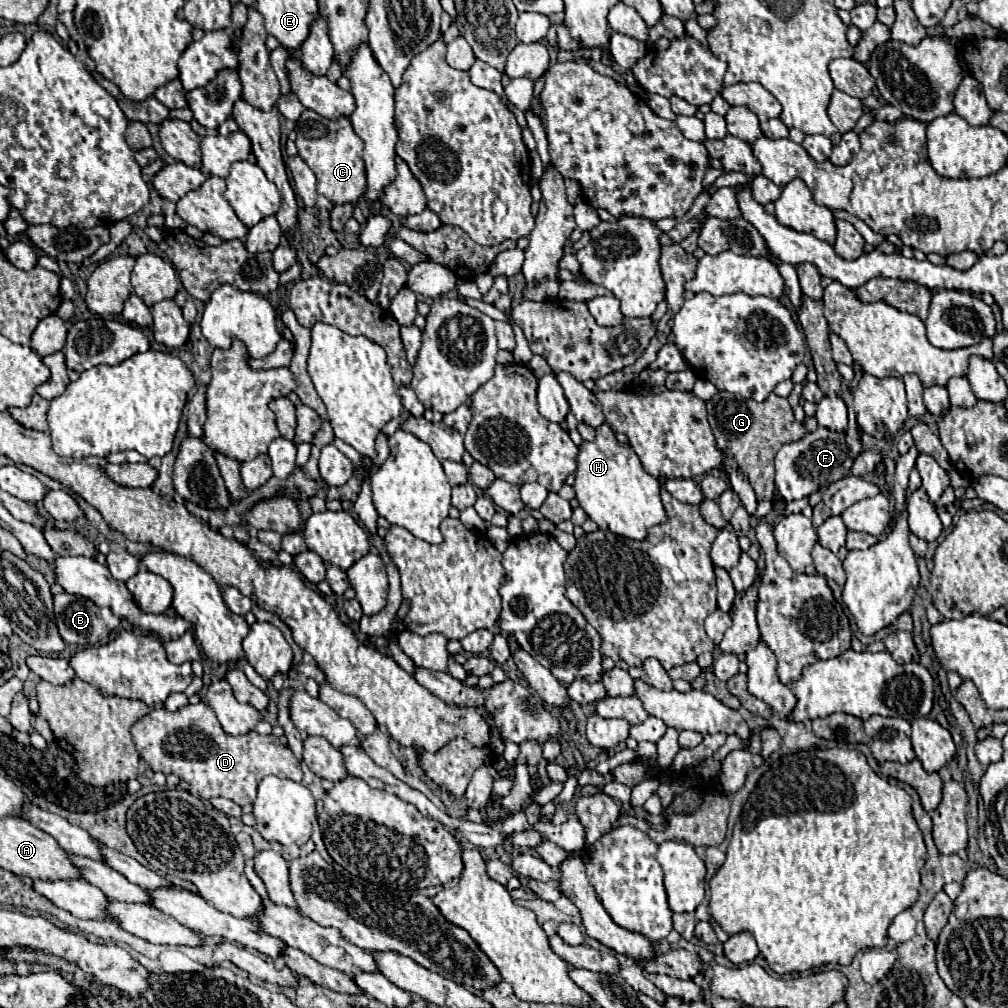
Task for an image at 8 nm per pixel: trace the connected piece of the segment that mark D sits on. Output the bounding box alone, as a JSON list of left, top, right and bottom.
[132,702,302,806]

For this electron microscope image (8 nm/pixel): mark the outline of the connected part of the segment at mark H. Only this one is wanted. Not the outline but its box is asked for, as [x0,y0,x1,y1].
[574,424,666,540]

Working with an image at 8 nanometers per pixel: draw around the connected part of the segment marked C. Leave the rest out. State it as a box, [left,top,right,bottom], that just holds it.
[296,110,366,204]

